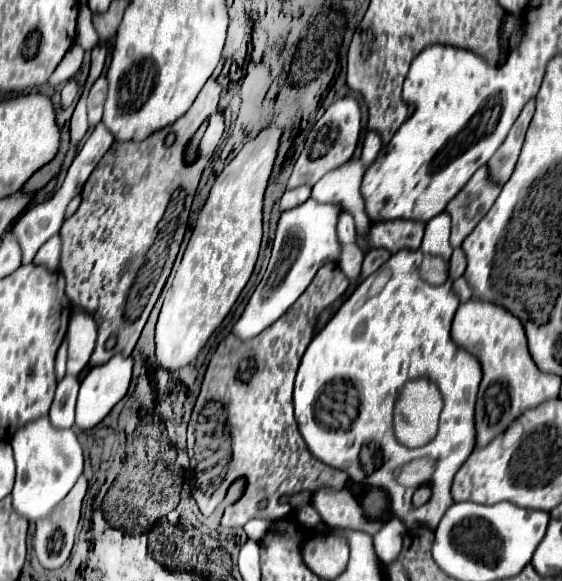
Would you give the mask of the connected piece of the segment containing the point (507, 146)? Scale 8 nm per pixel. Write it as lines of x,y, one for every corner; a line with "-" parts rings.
531,99
531,101
523,107
523,111
521,111
519,119
515,121
515,125
511,127
511,131
509,131
505,143
503,143
503,145
497,149
497,153
489,159
487,165
489,165
489,169
491,169
493,181
505,183
505,181
511,177
513,167
515,167
515,163
517,163
517,157
519,157
519,151
521,151
521,145
523,145
525,131
527,131
527,127
529,127
531,117
533,117
533,111
535,111
535,99

